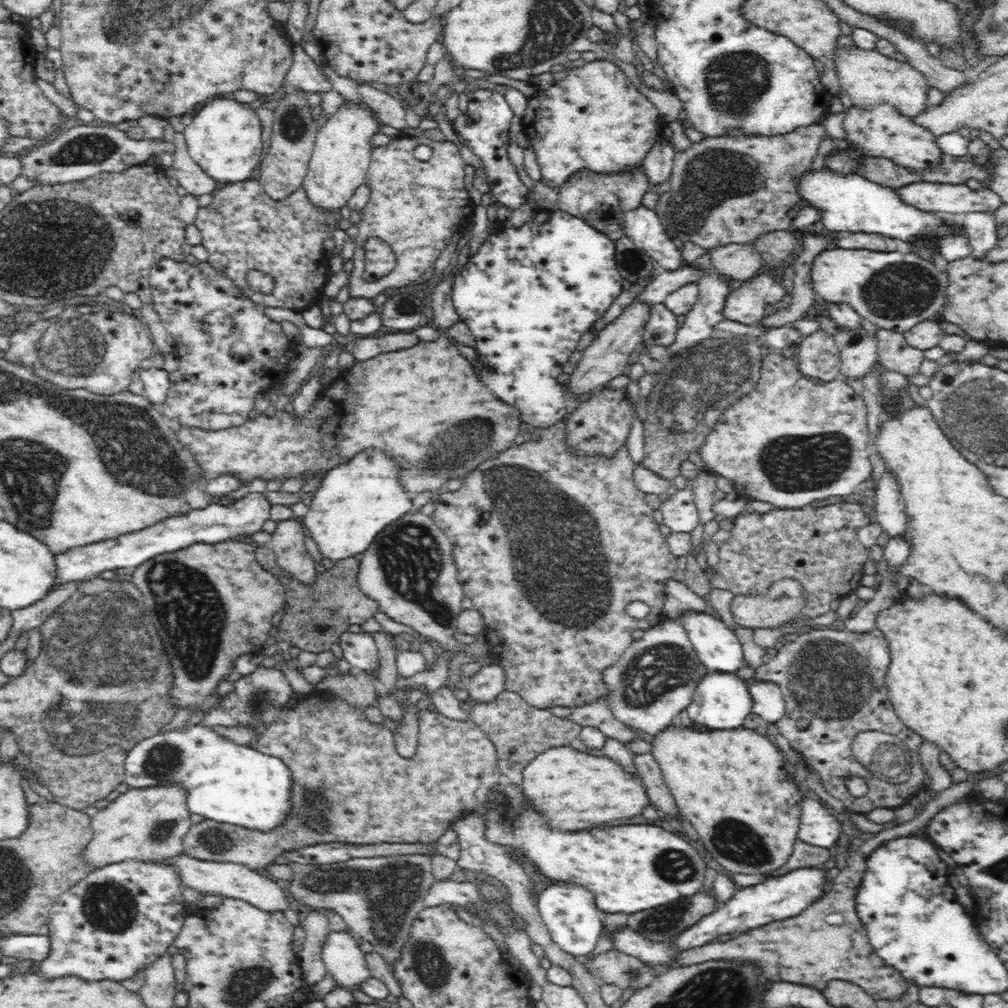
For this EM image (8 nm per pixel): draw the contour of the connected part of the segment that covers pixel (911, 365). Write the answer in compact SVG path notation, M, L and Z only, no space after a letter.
M878 329L876 337L878 361L886 371L914 376L920 372L924 351L910 346L903 333Z

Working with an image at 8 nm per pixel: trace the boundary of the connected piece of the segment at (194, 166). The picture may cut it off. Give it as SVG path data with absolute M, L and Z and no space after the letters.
M176 132L173 135L172 142L175 143L175 152L173 155L173 166L176 170L176 180L179 186L184 188L188 194L202 196L202 194L211 194L216 190L216 180L212 179L187 152L187 146L184 139L184 132Z

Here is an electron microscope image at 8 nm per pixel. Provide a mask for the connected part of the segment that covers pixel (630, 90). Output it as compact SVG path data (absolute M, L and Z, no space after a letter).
M595 60L587 62L582 67L571 68L566 76L560 80L555 80L553 84L546 89L538 89L531 97L527 98L526 110L523 118L523 135L525 144L533 149L536 160L538 162L541 182L548 187L558 188L562 186L574 174L580 171L580 168L592 168L592 172L598 172L600 175L617 175L618 172L628 171L629 168L636 168L643 164L646 153L657 142L663 139L656 133L656 121L660 120L658 109L650 103L638 90L636 86L630 83L630 80L624 75L624 72L616 63L609 60Z

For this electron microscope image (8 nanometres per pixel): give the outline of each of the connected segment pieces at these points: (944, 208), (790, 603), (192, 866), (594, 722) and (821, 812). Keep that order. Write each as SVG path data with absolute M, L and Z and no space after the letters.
M920 182L893 189L906 204L926 212L956 216L967 212L998 210L1001 200L990 189L971 190L962 184Z
M785 579L772 584L770 591L762 597L754 595L735 596L734 600L732 600L732 606L730 606L730 613L732 613L734 621L741 627L751 630L754 628L774 629L800 615L800 610L802 610L807 598L808 595L805 594L803 586L798 581Z
M184 853L168 860L162 860L160 864L174 866L174 869L177 870L177 876L180 876L181 885L202 894L224 894L224 898L246 900L262 910L284 910L284 908L288 908L288 900L286 900L284 892L278 888L278 884L270 882L264 876L258 876L256 871L242 864L198 860Z
M600 697L596 702L590 702L586 706L573 708L567 720L580 727L594 727L602 735L616 738L622 743L637 739L630 733L630 727L614 719L605 703L605 697Z
M809 794L801 802L797 838L812 846L829 849L840 836L836 818L822 806L822 801Z

